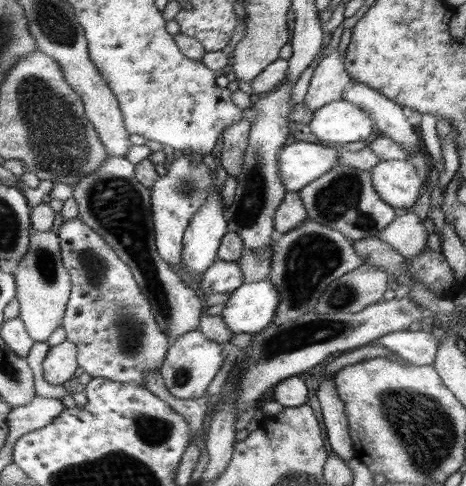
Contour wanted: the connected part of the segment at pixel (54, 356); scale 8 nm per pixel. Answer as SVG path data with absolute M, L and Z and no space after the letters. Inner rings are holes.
M66 339L64 342L53 346L43 362L43 375L50 384L61 386L73 377L78 370L76 345Z

